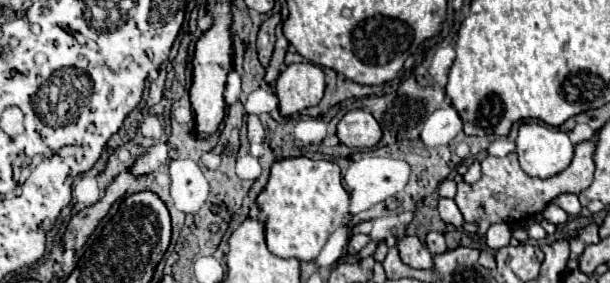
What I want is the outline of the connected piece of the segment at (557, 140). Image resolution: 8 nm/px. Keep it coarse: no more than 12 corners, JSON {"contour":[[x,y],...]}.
{"contour":[[520,126],[516,152],[528,176],[550,178],[570,164],[566,132]]}

